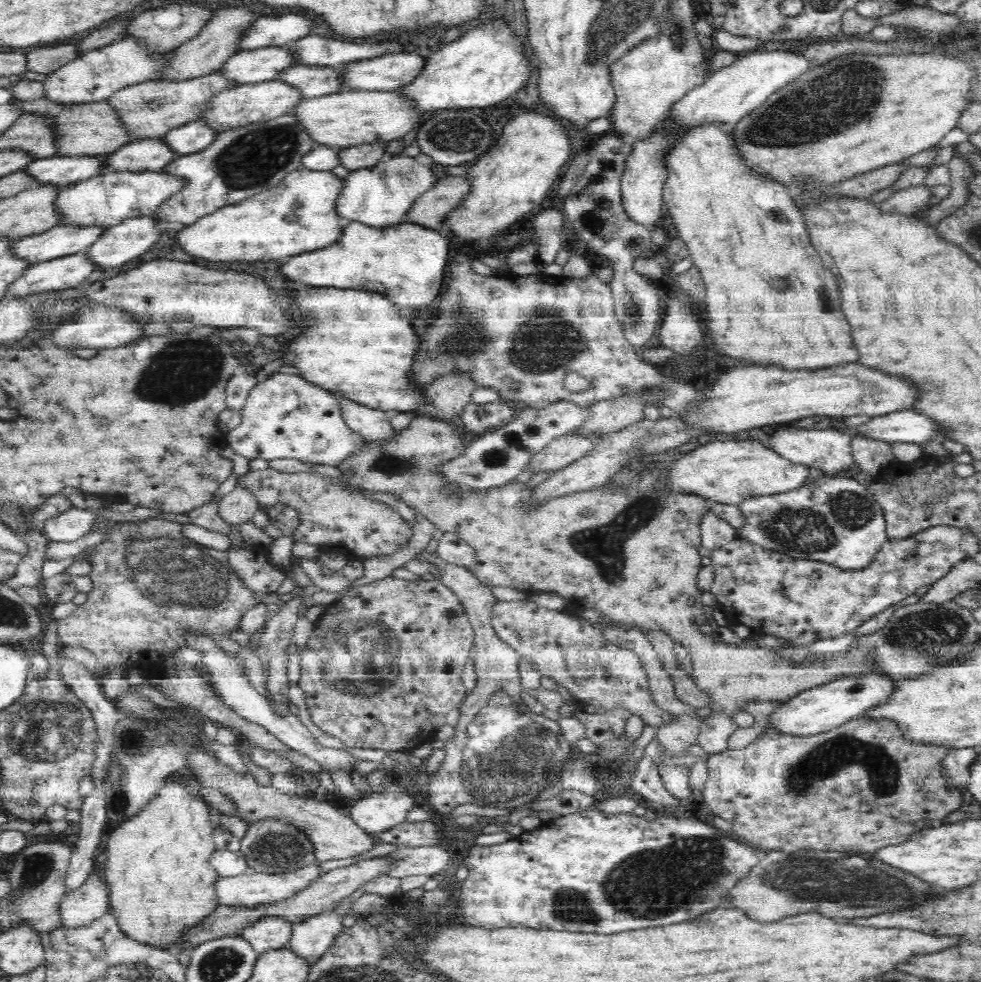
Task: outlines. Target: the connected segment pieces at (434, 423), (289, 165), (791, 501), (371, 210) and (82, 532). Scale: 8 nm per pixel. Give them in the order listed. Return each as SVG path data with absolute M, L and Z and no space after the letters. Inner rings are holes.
M413 415L412 422L406 430L398 431L398 440L392 440L390 444L386 444L384 448L376 448L373 444L367 442L366 448L356 454L356 456L350 458L346 463L339 466L340 470L344 468L355 468L359 470L357 478L350 484L358 485L368 491L383 491L395 494L401 500L404 500L408 506L418 508L418 511L422 512L425 517L430 518L440 530L444 533L454 533L457 534L462 540L468 543L472 548L476 549L476 562L474 566L469 567L469 572L474 573L486 586L490 588L516 588L520 592L524 592L528 595L533 594L534 596L539 593L546 594L558 594L560 598L564 598L566 604L568 605L568 610L581 609L584 612L592 611L599 620L603 620L601 625L606 623L616 625L617 627L633 627L640 626L642 628L648 628L649 630L662 628L668 630L670 635L674 637L674 641L687 646L691 652L692 658L692 678L698 681L700 687L708 693L712 693L714 697L714 702L712 702L711 707L714 710L712 718L708 718L702 726L702 734L698 736L696 743L701 745L706 753L714 755L716 753L722 752L722 750L727 749L727 742L729 736L738 728L730 716L738 710L741 709L741 704L744 701L761 701L767 700L771 702L779 702L790 698L791 696L797 695L803 690L820 686L832 681L838 680L838 678L860 678L860 676L866 676L866 674L877 674L882 678L891 680L890 673L884 671L880 667L880 661L878 661L878 647L872 645L858 645L858 643L852 643L849 647L844 650L834 651L833 653L827 655L812 656L806 659L792 659L792 657L786 658L786 655L777 652L775 650L770 650L768 648L758 647L753 648L750 646L737 646L735 644L730 645L726 643L715 642L712 637L704 635L700 632L697 627L698 625L694 623L696 616L703 612L703 607L705 606L702 602L702 591L698 588L698 574L702 574L702 543L699 537L699 518L704 512L705 506L708 502L700 498L699 496L689 496L689 494L674 494L674 496L669 496L663 492L663 484L657 484L658 481L651 477L642 478L640 482L633 484L632 488L622 488L620 486L600 487L591 491L578 492L576 494L568 494L562 498L556 498L552 502L548 502L546 506L540 506L542 510L532 510L530 518L514 518L514 512L523 512L523 510L518 510L521 504L526 500L529 495L530 489L526 488L523 484L523 479L518 479L510 484L506 484L498 489L489 489L484 491L468 491L465 487L462 487L462 497L456 496L456 494L445 495L440 493L440 488L447 483L444 483L438 475L436 475L436 466L442 462L442 460L450 460L454 455L457 455L463 450L464 444L462 442L463 438L460 433L459 425L457 423L448 422L438 422L437 420L430 420L423 415L417 416ZM650 552L682 552L682 554L650 554Z
M289 113L276 120L219 133L204 150L190 156L176 157L159 170L161 174L181 180L181 185L153 210L150 217L156 223L194 224L207 214L248 200L282 182L288 173L302 168L300 159L312 148L314 146L306 133L295 124Z
M820 475L816 480L792 492L752 498L740 507L748 519L748 526L739 531L739 537L750 539L761 547L790 555L795 559L825 562L826 565L835 566L845 572L860 572L870 566L880 553L882 544L887 541L881 506L855 477Z
M383 154L375 165L366 169L350 171L341 180L335 196L335 213L344 221L358 221L370 226L404 222L401 216L413 200L425 193L436 182L430 163L421 158L405 155L388 156Z
M74 508L74 510L68 510L68 512L48 520L43 534L49 541L76 542L87 534L94 519L94 513Z

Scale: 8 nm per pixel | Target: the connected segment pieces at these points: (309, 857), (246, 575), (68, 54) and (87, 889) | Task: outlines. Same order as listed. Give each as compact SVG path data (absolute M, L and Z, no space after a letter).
M265 821L258 825L250 825L244 838L241 839L240 853L246 865L257 874L286 875L295 874L307 867L319 864L314 848L302 833L274 821Z
M244 540L240 547L232 545L232 548L227 550L228 561L250 587L272 593L278 590L286 573L274 567L268 561L267 554L255 555L255 547L256 545L250 545Z
M71 43L30 51L26 54L28 55L27 69L34 74L42 74L42 76L50 74L75 58L74 49L75 43Z
M90 872L88 878L73 889L67 889L58 907L59 926L63 928L82 928L88 926L106 914L111 914L110 883L98 872Z

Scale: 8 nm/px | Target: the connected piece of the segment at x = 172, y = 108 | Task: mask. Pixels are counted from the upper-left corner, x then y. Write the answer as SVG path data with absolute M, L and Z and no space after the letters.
M214 72L188 82L149 82L121 88L112 94L105 103L115 114L119 126L126 133L128 143L161 140L171 130L180 128L195 120L199 114L199 106L217 92L230 87L219 72Z

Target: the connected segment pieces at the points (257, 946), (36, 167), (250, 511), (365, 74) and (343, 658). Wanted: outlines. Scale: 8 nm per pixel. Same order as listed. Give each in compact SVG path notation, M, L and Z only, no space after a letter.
M262 918L243 928L237 936L258 956L262 956L266 952L284 950L289 944L293 927L280 918Z
M54 156L30 161L23 168L23 174L36 182L37 186L60 189L88 180L100 172L98 157L56 158Z
M234 488L218 502L218 516L234 528L250 524L258 512L259 503L256 497L245 488Z
M390 52L370 58L361 58L339 66L339 86L341 90L357 92L392 92L398 85L410 82L422 68L425 58L405 52Z
M388 576L346 591L342 598L327 606L321 617L314 623L305 648L299 651L301 675L297 684L304 692L304 700L312 724L351 748L381 748L399 756L410 752L415 746L433 738L435 731L445 724L447 712L460 706L469 693L464 686L462 674L465 664L470 659L468 653L473 648L473 638L473 626L461 601L438 579L403 580Z

